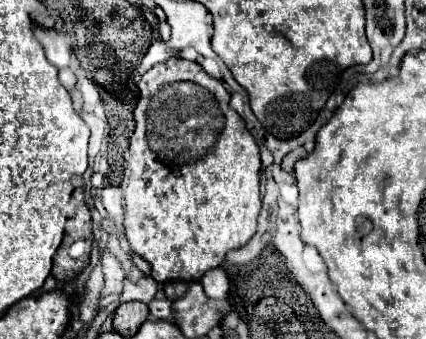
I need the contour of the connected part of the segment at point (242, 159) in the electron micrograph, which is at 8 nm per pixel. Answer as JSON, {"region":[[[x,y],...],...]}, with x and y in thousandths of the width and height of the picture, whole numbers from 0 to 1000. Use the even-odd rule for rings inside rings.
{"region":[[[394,171],[390,183],[376,183],[357,195],[329,236],[329,295],[315,324],[315,354],[319,354],[319,383],[305,407],[305,437],[300,437],[300,501],[305,501],[305,537],[296,549],[296,643],[291,643],[291,673],[300,714],[319,749],[329,749],[357,791],[357,820],[366,832],[455,832],[479,814],[484,796],[507,791],[526,773],[526,755],[535,737],[568,732],[596,690],[601,690],[601,649],[610,631],[610,442],[606,425],[596,419],[592,395],[577,383],[573,354],[535,319],[540,277],[531,260],[498,224],[479,212],[479,201],[465,183],[441,183],[427,171]],[[394,242],[455,242],[502,277],[512,289],[512,324],[531,348],[526,378],[502,419],[502,431],[469,466],[469,478],[441,478],[427,490],[390,490],[371,478],[371,460],[362,442],[352,442],[352,425],[343,407],[319,407],[319,401],[343,401],[343,313],[352,313],[357,289],[371,277],[371,265],[394,248]]]}

